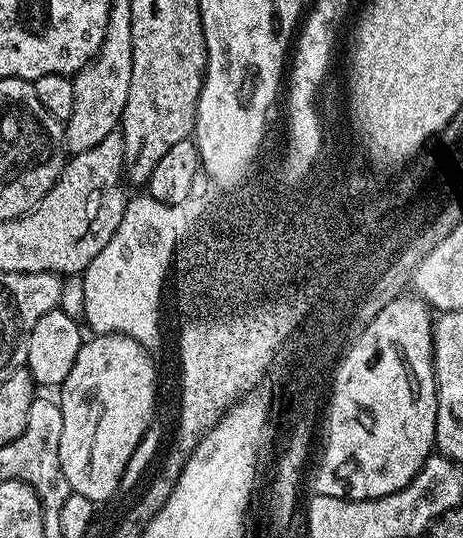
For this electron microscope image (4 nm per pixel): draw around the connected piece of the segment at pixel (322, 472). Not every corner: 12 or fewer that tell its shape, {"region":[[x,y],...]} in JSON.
{"region":[[386,304],[329,386],[318,493],[405,488],[433,453],[433,310]]}

